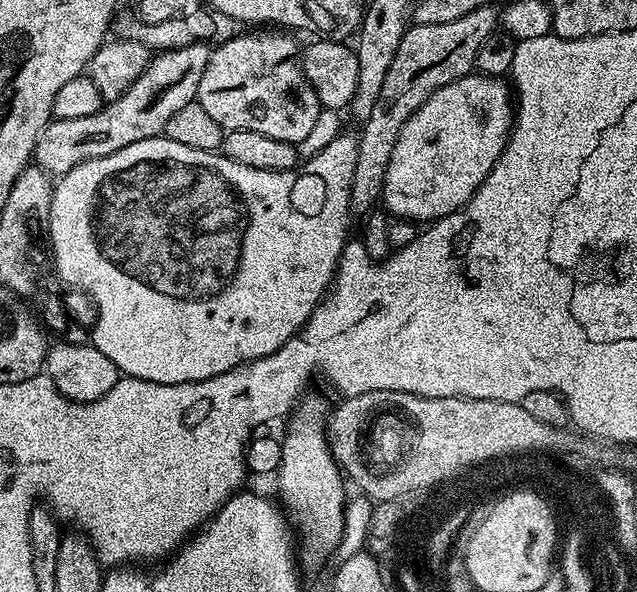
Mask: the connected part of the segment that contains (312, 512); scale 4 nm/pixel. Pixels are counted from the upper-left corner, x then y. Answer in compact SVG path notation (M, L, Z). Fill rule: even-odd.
M305 395L295 405L287 421L288 433L283 433L280 442L282 462L274 473L276 488L280 491L279 503L298 533L298 564L305 573L322 567L344 540L346 483L328 445L326 421L329 415L330 404L320 396Z

